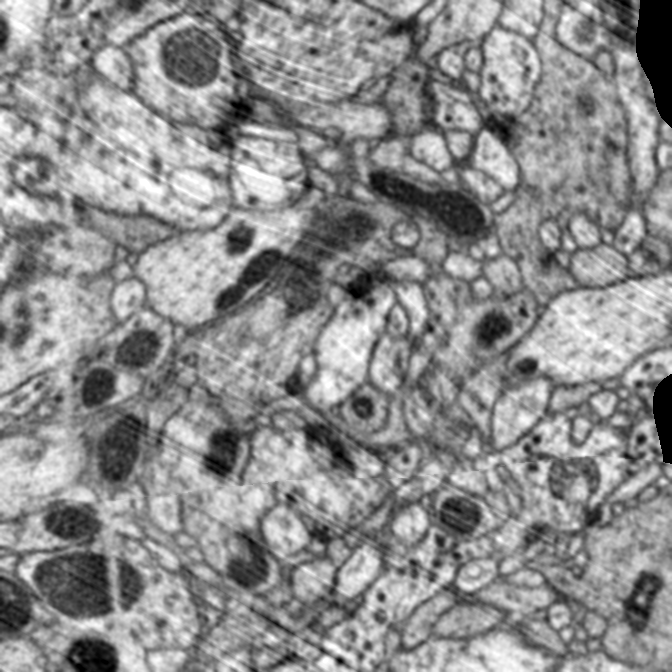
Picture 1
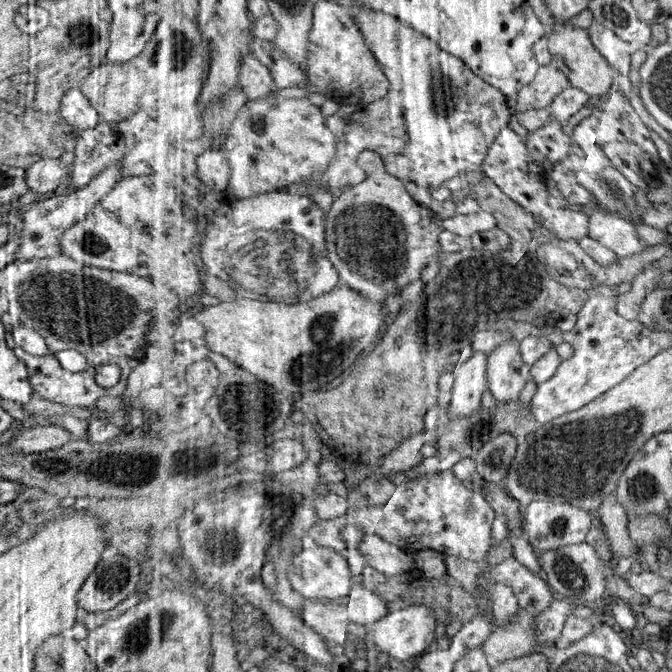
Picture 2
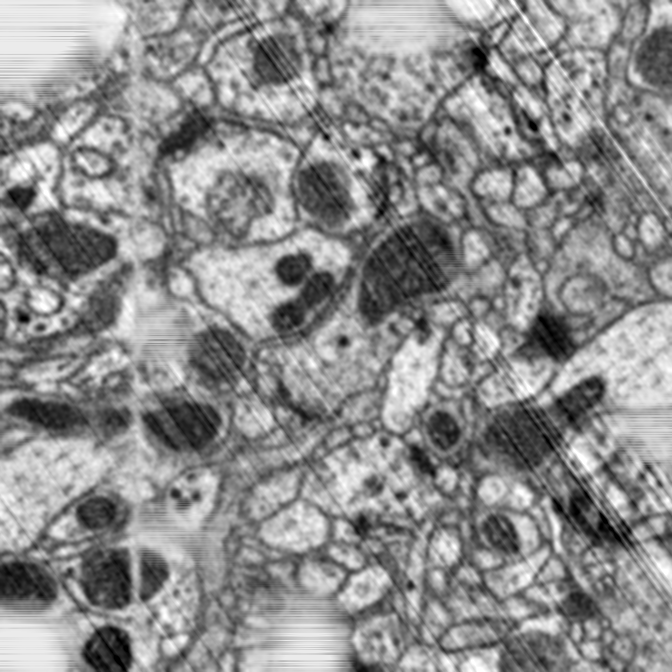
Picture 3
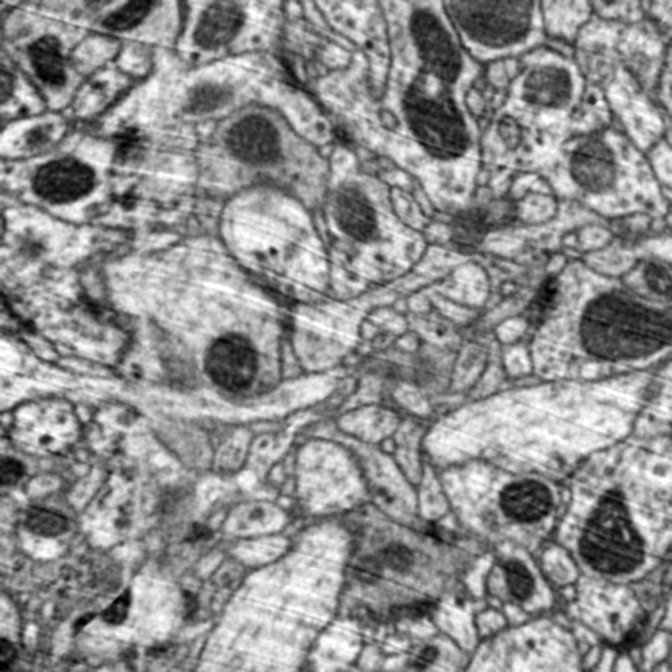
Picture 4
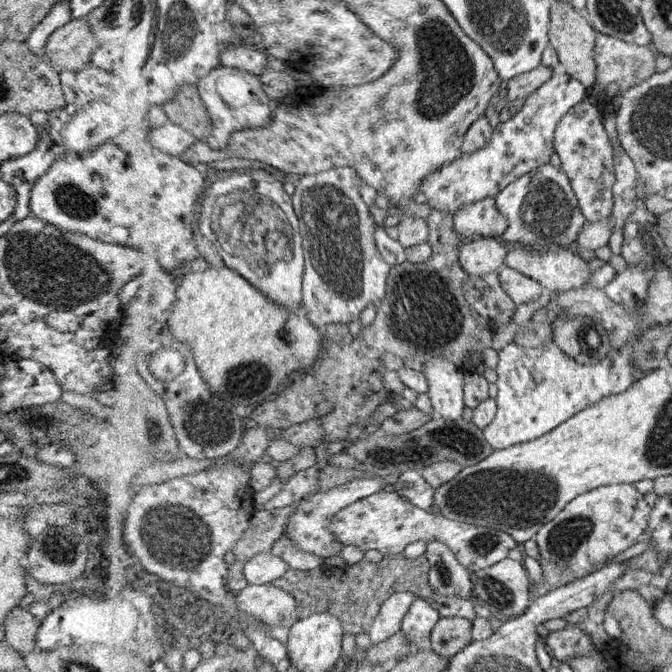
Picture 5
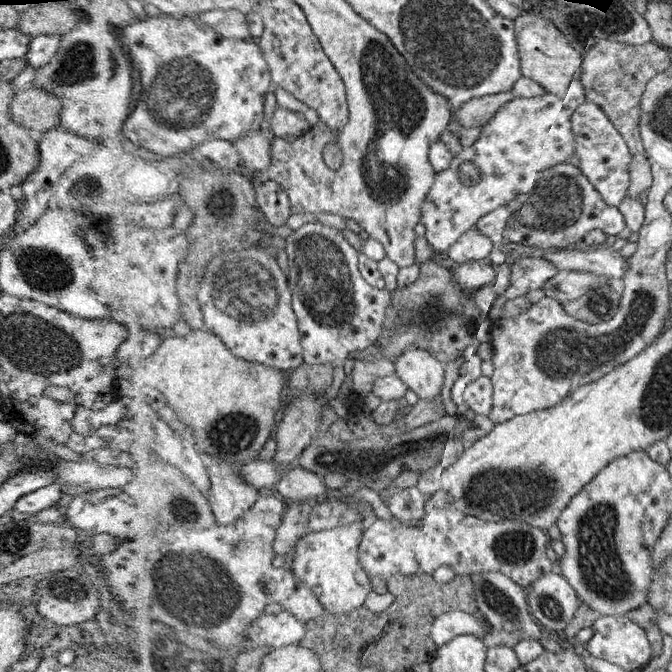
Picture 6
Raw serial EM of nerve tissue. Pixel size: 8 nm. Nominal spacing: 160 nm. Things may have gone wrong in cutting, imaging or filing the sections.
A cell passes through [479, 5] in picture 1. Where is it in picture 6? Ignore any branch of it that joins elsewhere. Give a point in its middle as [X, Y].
[477, 112]

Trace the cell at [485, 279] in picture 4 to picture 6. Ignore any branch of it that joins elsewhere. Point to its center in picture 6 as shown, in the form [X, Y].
[420, 369]

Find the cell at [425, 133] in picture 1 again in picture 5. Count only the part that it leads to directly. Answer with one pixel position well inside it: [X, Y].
[481, 256]

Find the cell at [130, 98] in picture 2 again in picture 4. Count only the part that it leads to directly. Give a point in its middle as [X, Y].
[93, 54]

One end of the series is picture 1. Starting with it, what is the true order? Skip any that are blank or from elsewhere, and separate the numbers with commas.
1, 3, 2, 5, 6, 4

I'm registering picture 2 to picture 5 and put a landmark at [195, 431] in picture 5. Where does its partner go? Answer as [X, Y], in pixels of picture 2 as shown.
[241, 426]

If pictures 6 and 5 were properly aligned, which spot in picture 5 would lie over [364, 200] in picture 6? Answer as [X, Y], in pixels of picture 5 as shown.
[386, 166]

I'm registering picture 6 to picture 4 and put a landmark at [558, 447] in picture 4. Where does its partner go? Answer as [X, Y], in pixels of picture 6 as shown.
[535, 487]

